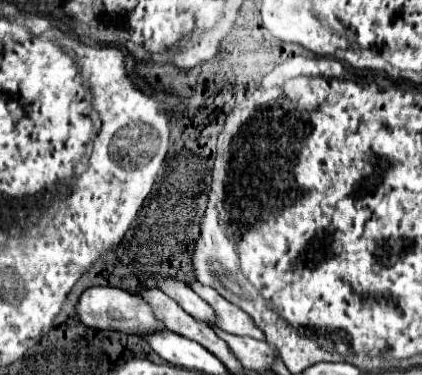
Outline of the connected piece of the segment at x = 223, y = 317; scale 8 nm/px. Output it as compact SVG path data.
M194 282L192 290L214 308L214 312L218 316L218 326L222 330L236 334L236 336L250 336L256 340L264 340L264 332L260 332L260 328L256 328L256 324L252 324L252 318L246 312L240 312L240 308L236 308L228 300L224 300L214 288Z

